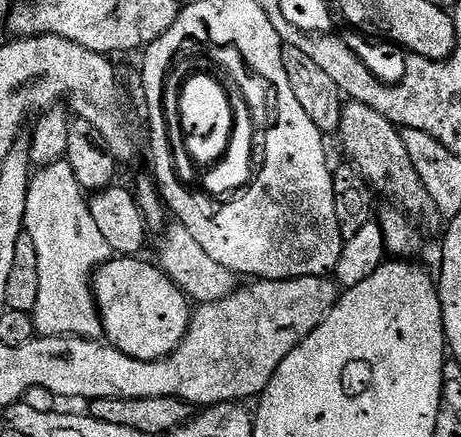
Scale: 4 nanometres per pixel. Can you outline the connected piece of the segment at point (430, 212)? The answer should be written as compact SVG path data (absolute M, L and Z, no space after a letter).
M354 100L345 103L338 137L340 136L341 142L344 143L345 154L349 156L345 157L368 179L377 193L385 192L388 196L396 196L397 202L401 204L397 205L409 217L432 224L438 220L434 199L422 184L422 179L406 152L406 146L403 145L400 131L401 129L389 122L385 116L378 114L378 110Z

